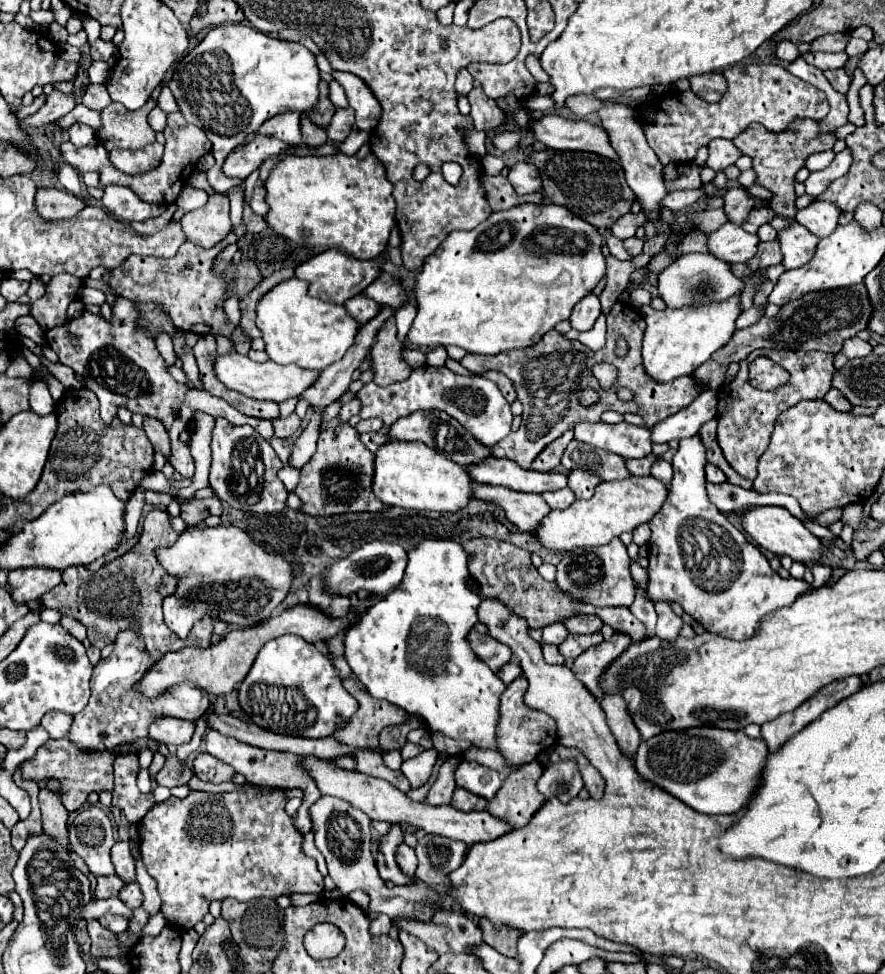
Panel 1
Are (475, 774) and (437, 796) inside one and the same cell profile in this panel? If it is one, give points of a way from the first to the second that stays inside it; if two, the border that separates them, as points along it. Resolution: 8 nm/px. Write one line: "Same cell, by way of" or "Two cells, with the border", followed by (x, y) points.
Two cells, with the border (456, 786), (454, 776), (455, 771), (457, 770), (457, 767), (459, 767), (459, 765), (461, 763), (464, 763), (467, 759)

